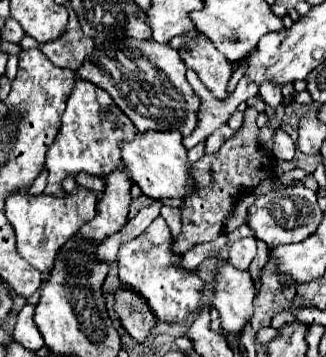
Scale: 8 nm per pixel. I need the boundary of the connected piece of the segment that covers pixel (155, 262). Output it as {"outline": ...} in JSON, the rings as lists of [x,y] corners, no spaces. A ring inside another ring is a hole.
{"outline":[[[157,216],[145,228],[145,232],[121,244],[119,256],[117,256],[119,258],[119,278],[133,292],[141,294],[141,298],[147,300],[149,308],[155,312],[157,318],[167,320],[167,322],[183,322],[193,310],[201,306],[203,280],[191,270],[181,270],[177,266],[181,256],[175,256],[169,250],[169,246],[171,246],[169,226],[161,216]]]}

